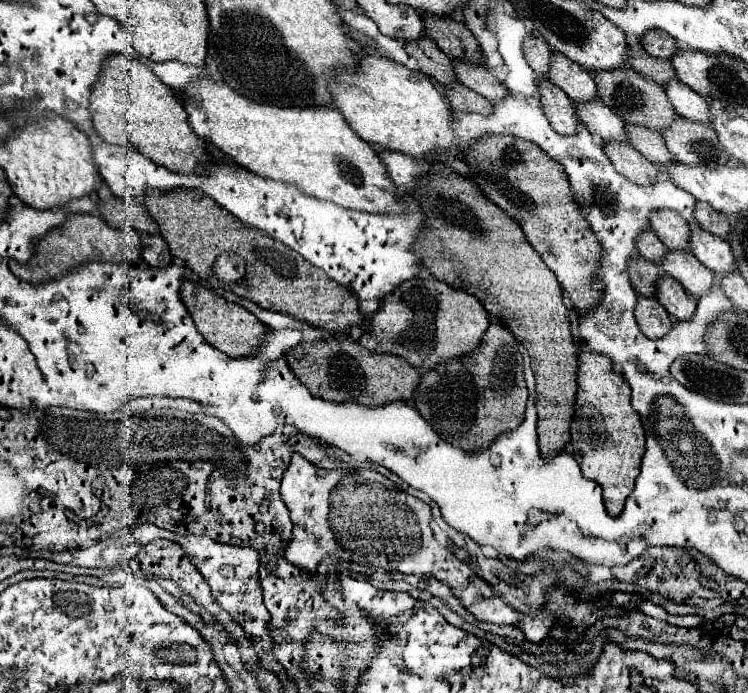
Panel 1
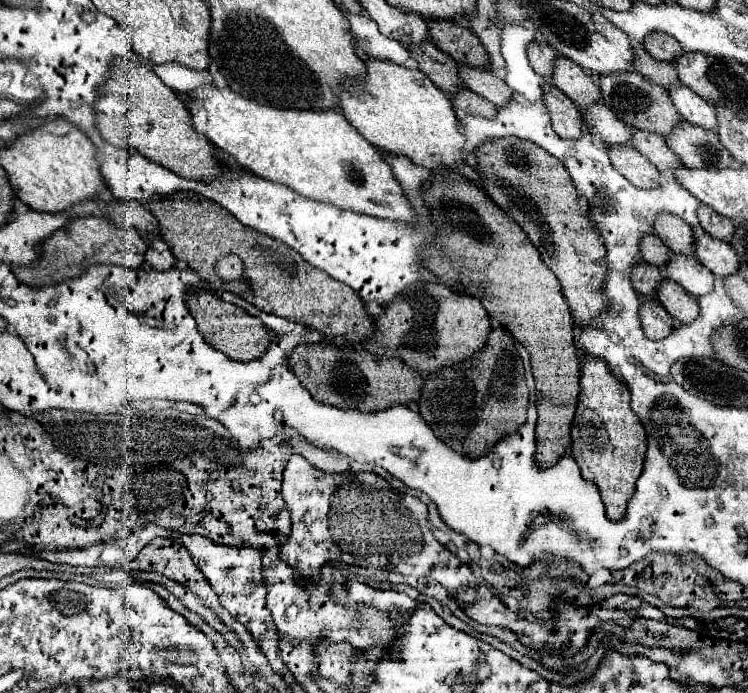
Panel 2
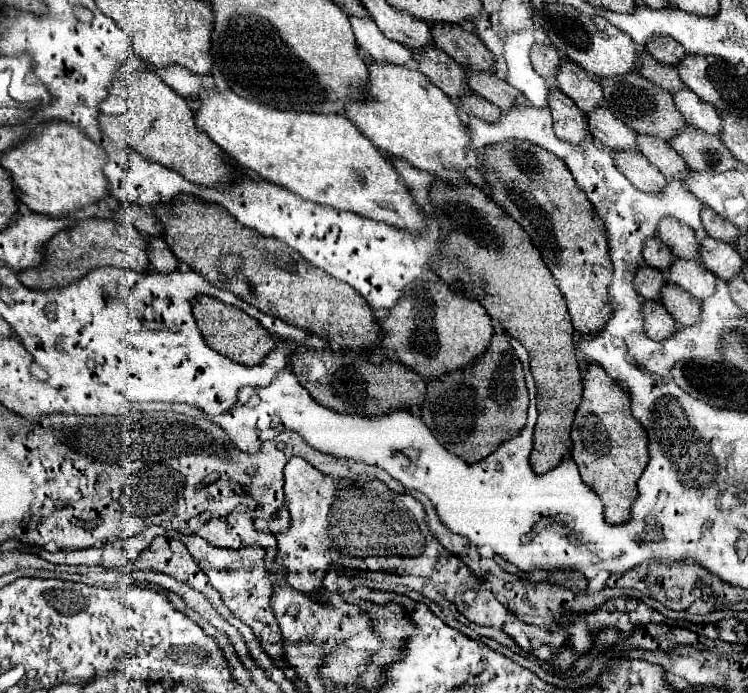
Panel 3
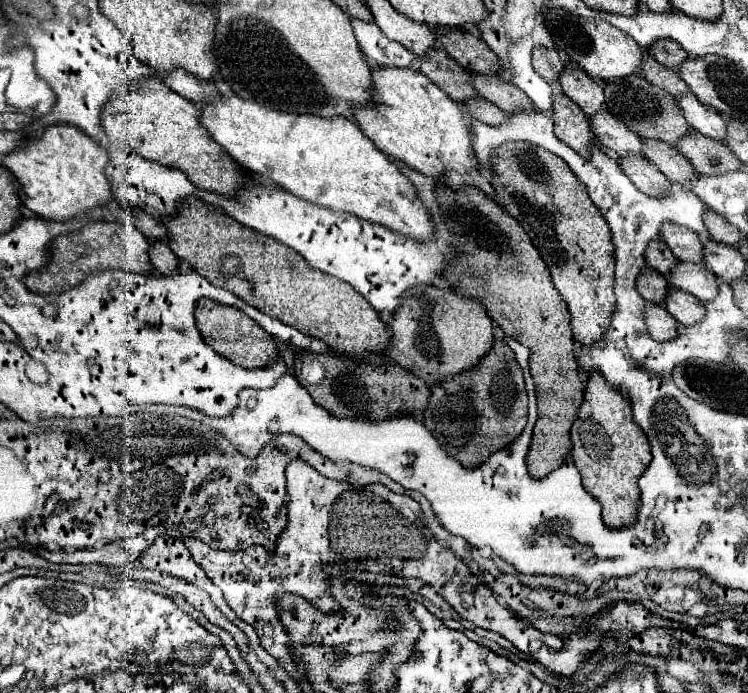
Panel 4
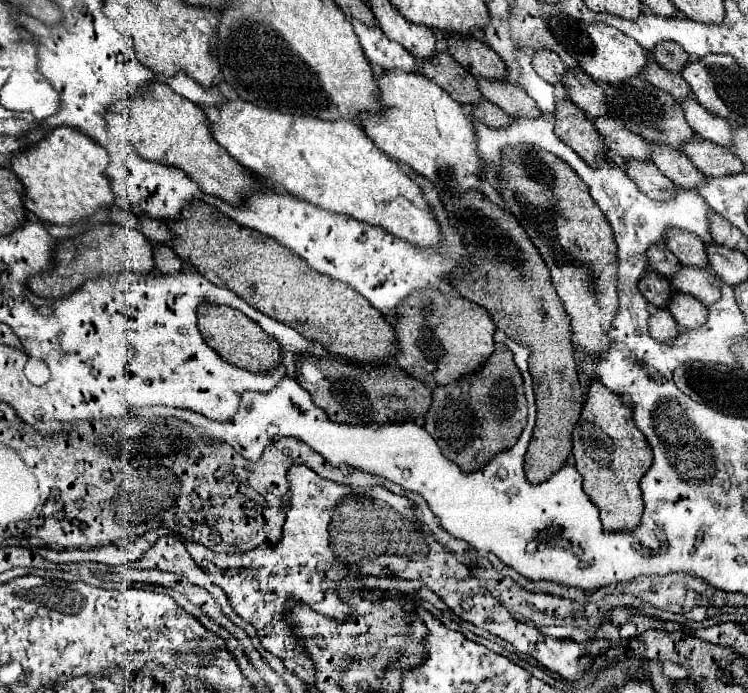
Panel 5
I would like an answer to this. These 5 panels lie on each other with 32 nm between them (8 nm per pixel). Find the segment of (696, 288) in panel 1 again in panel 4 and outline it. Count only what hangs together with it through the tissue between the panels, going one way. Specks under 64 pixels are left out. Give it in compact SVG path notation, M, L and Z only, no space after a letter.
M676 262L676 268L666 276L670 286L676 286L684 292L696 296L702 304L712 300L718 294L718 276L712 274L704 264L684 264Z

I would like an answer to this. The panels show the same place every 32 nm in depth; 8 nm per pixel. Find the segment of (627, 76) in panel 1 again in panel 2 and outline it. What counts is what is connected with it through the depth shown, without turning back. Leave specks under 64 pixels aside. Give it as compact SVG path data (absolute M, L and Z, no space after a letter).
M624 72L624 74L612 74L612 76L600 76L598 80L600 92L602 92L602 102L612 108L612 112L626 122L628 126L642 128L648 132L658 132L666 136L674 124L682 120L682 116L676 112L674 104L670 102L670 96L666 88L654 84L652 80L640 76L638 72Z

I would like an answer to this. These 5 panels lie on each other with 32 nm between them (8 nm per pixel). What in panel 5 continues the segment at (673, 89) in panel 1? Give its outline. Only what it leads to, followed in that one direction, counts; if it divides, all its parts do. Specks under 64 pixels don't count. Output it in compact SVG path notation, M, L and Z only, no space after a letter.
M686 98L684 102L680 102L680 106L684 110L684 116L686 116L690 128L696 134L700 134L706 140L712 140L724 148L732 148L732 134L730 134L728 120L722 120L720 116L708 112L694 98Z

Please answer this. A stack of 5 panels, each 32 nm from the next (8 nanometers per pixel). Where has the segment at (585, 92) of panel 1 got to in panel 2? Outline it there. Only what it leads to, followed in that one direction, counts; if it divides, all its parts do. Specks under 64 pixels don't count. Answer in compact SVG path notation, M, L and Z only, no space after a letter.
M564 56L556 58L556 72L552 72L552 84L556 84L578 108L590 106L600 100L600 88L596 86L594 78L584 72L584 68Z

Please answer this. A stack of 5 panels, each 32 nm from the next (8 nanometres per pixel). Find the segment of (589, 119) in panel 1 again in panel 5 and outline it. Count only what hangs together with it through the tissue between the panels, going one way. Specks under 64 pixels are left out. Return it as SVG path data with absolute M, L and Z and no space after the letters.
M600 116L600 120L594 120L596 132L604 136L604 144L612 148L622 158L638 158L638 160L648 160L648 142L624 128L620 120L612 120L610 116Z

